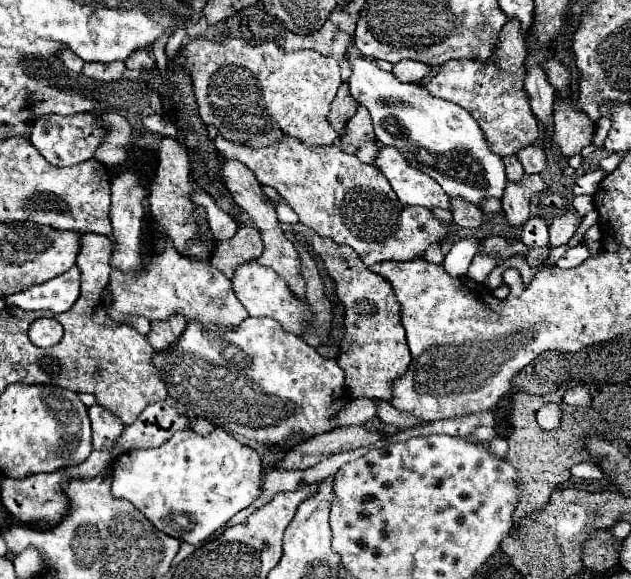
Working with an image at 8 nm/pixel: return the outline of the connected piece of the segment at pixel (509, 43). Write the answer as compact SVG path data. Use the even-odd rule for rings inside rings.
M509 20L505 24L505 30L501 30L499 34L499 44L495 46L491 62L477 64L473 60L451 60L449 92L445 92L445 80L439 80L439 70L431 76L427 84L423 84L423 88L437 98L451 100L463 106L481 126L489 150L499 156L509 156L521 150L521 146L533 144L537 138L537 122L531 112L527 94L523 90L525 58L527 58L527 42L519 34L517 22Z

